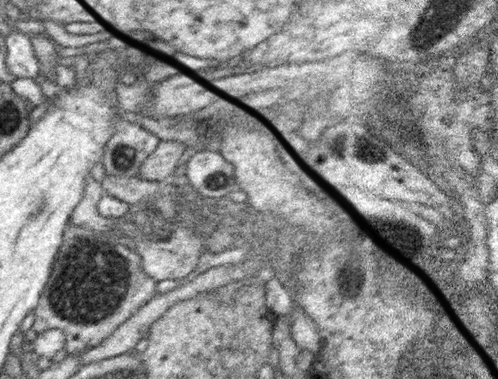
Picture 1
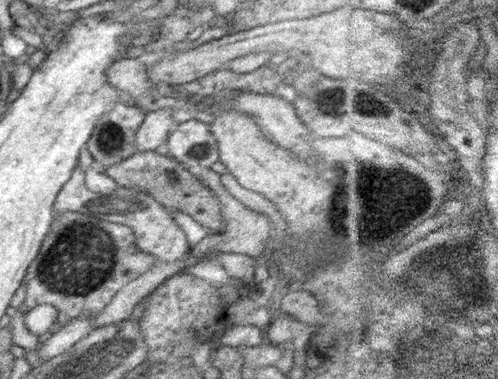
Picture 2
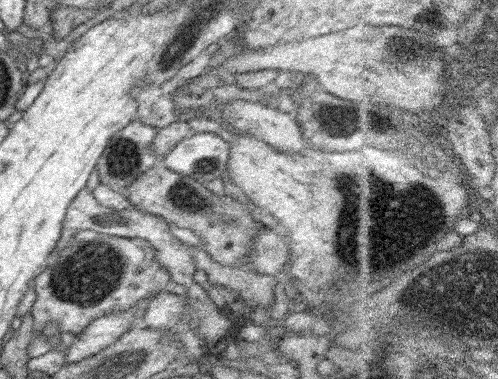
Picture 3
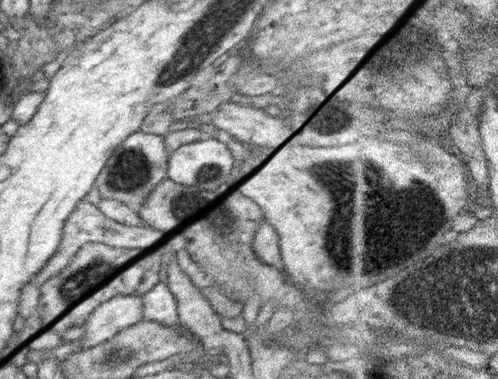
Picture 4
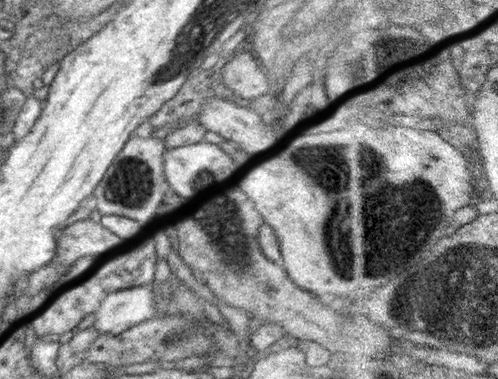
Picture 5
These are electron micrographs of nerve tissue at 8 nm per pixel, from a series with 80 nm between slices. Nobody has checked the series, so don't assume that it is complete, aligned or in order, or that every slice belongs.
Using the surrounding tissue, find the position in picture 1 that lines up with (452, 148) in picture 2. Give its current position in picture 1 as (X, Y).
(451, 195)

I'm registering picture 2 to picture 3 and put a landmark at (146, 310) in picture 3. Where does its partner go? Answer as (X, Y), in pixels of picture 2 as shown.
(136, 297)

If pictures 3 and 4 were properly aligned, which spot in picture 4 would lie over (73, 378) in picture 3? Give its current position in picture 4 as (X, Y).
(67, 372)

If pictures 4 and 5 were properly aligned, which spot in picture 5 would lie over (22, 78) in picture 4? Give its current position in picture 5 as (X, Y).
(22, 80)

